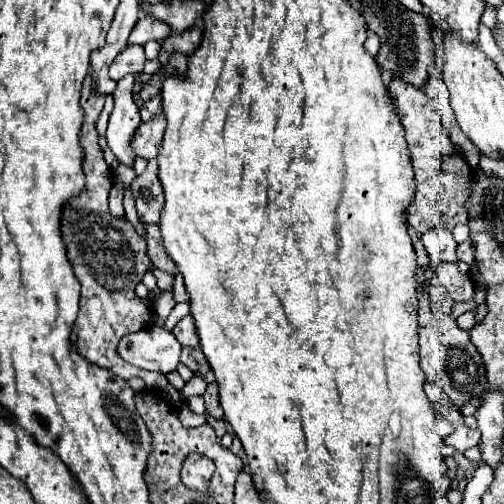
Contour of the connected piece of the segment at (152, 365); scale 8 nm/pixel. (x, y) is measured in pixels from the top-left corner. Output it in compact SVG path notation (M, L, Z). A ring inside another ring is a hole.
M148 326L144 330L126 334L118 344L118 354L144 370L172 372L178 366L182 346L164 326Z

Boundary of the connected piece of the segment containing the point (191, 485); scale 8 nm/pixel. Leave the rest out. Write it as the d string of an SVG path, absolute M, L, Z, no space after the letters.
M192 452L184 460L184 466L182 466L182 474L180 476L182 476L182 482L184 482L184 486L188 490L206 492L214 470L216 470L216 466L214 466L214 462L210 458Z

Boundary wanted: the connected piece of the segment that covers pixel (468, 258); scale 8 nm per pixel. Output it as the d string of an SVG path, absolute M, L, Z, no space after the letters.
M466 240L466 242L462 242L462 244L458 246L458 258L460 258L462 262L466 262L468 266L474 264L474 246L470 244L470 240Z

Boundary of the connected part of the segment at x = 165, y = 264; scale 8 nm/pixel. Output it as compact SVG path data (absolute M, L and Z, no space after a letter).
M144 226L146 228L146 232L148 232L148 238L146 238L146 244L148 244L148 256L150 256L150 260L152 260L152 264L158 268L158 270L162 270L162 272L166 272L166 274L178 274L178 268L176 268L176 264L170 260L170 256L166 254L166 250L164 250L164 244L162 244L162 236L160 236L160 228L158 226Z

